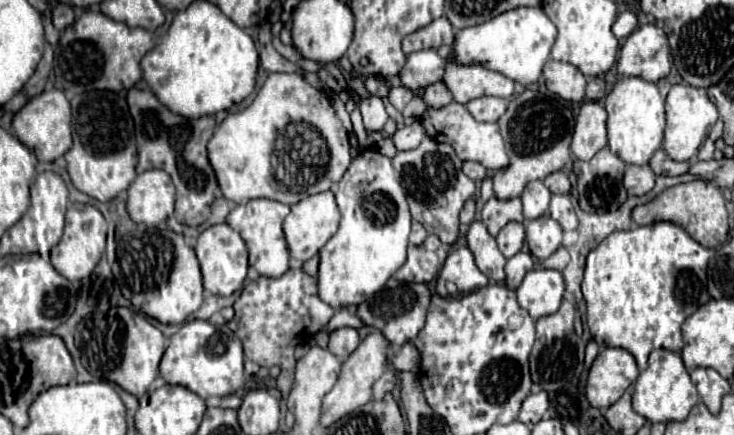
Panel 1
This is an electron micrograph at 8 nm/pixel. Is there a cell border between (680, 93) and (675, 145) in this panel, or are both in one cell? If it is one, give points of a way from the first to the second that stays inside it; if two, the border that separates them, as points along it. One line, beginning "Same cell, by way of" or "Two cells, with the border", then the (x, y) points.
Same cell, by way of (679, 131)

